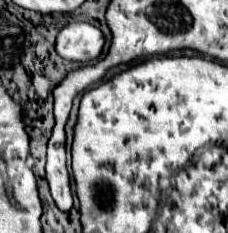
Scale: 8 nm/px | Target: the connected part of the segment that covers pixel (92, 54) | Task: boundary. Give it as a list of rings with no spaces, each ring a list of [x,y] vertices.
[[[69,23],[57,33],[55,51],[69,61],[89,63],[103,51],[103,33],[89,23]]]

